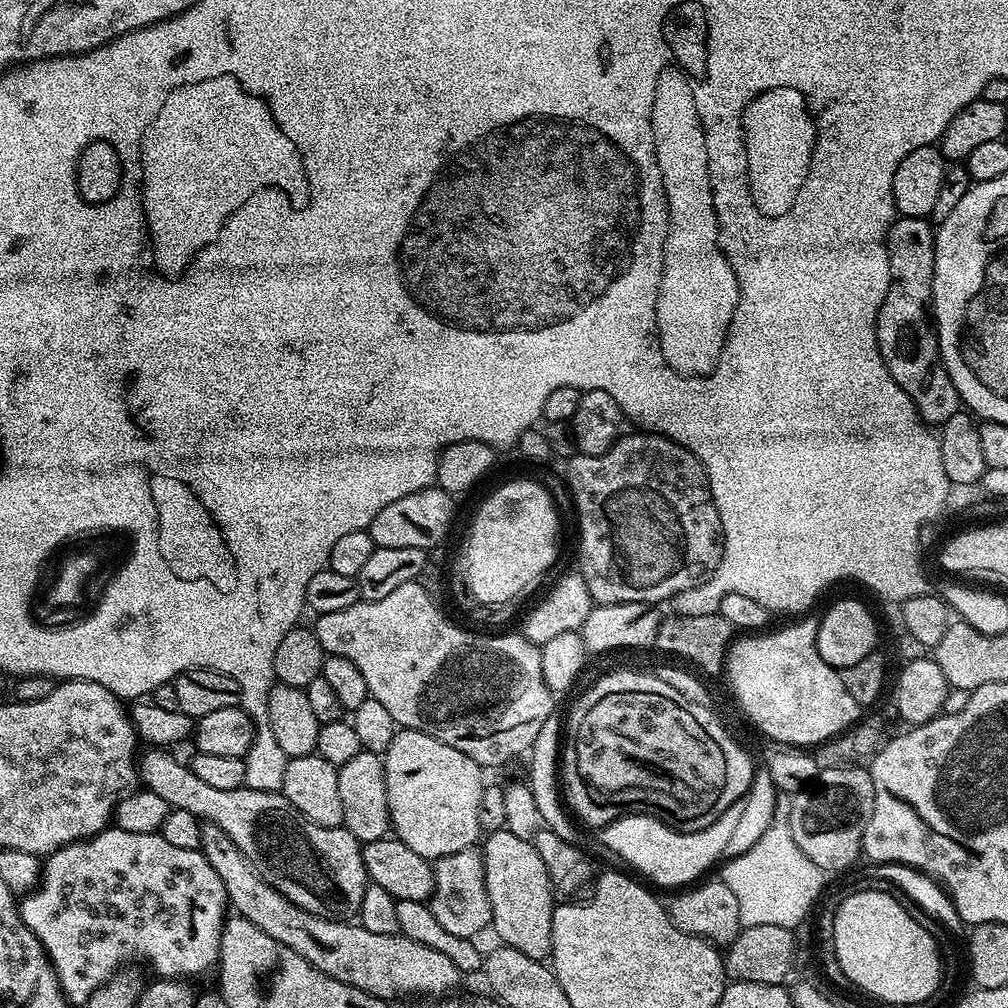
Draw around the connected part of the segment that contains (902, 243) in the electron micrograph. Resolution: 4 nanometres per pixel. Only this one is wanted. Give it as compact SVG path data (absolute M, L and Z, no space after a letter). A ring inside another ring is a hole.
M900 216L892 221L888 231L887 246L892 281L886 290L886 298L878 310L878 318L876 319L878 350L886 362L886 370L890 370L894 382L898 382L898 386L902 386L902 390L906 390L906 394L914 402L914 406L920 417L924 419L924 423L929 426L939 426L950 418L954 418L954 414L962 411L962 401L943 360L940 358L940 339L936 333L932 315L936 233L933 225L923 216Z

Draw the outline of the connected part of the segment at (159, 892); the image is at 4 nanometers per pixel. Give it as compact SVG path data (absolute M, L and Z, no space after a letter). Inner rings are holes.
M109 826L96 836L91 836L89 840L79 840L73 844L62 846L57 852L52 852L43 861L40 874L40 883L27 893L19 901L20 917L22 922L34 934L40 945L44 947L44 952L48 956L48 961L52 963L52 968L56 971L56 977L60 983L60 989L72 1006L83 1006L110 977L121 971L131 960L148 959L150 967L156 971L155 975L169 980L184 980L192 978L188 976L200 976L203 972L208 972L217 967L220 959L220 935L224 929L226 913L230 905L226 892L214 866L206 862L204 853L194 850L181 850L179 846L170 846L166 838L162 838L155 832L150 834L130 834L130 830L122 830L115 826Z

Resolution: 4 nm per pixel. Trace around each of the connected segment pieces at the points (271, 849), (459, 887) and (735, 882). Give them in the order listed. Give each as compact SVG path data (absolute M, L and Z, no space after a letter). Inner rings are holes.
M148 746L138 756L138 780L147 791L158 794L174 808L190 810L190 814L199 816L201 821L226 830L226 838L242 850L252 869L258 873L274 890L278 890L294 906L302 906L310 914L318 914L327 920L351 921L362 906L362 894L369 886L366 866L362 862L362 845L350 834L346 827L327 828L310 822L284 796L283 791L267 792L242 787L238 790L214 790L207 782L194 775L194 770L187 763L175 760L171 751L159 746Z
M473 846L466 850L458 850L458 854L446 854L435 861L432 869L434 886L430 897L430 907L434 918L449 934L458 934L458 938L473 939L483 927L492 923L492 907L486 894L486 874L484 873L484 854L479 847Z
M777 795L774 806L774 822L766 829L766 834L758 838L755 846L750 846L746 854L738 854L723 861L724 869L718 872L718 878L738 898L740 923L750 926L782 926L795 929L796 924L804 920L804 915L812 908L812 903L820 896L824 888L825 873L794 842L790 834L790 806L792 796Z

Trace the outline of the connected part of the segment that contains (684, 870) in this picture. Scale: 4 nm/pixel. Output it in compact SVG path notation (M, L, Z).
M625 813L620 816L616 820L612 820L611 823L603 826L599 831L598 836L600 836L600 840L603 846L610 850L612 853L620 856L628 865L632 866L643 879L648 878L650 881L660 885L660 886L674 886L673 888L682 888L692 883L695 883L698 879L695 876L694 872L694 838L688 838L688 840L684 840L684 832L676 832L668 824L662 823L659 819L654 816L646 816L640 813Z

